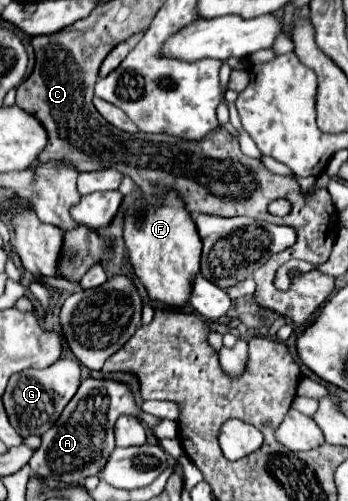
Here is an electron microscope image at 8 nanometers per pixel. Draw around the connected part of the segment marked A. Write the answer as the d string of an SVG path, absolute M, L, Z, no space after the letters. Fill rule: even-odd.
M84 379L58 417L58 423L42 435L42 445L30 459L32 473L62 483L82 483L86 477L98 475L106 465L110 451L116 447L114 423L120 415L138 415L138 405L130 387L108 379Z

